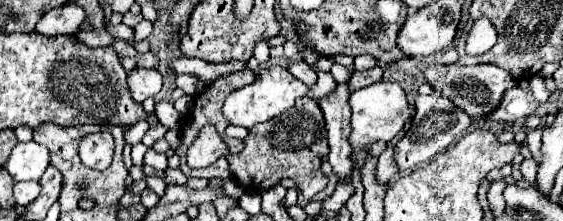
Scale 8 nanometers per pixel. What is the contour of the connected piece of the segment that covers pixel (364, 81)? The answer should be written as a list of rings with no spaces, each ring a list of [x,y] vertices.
[[[376,66],[374,70],[368,70],[368,72],[354,72],[354,74],[350,76],[350,82],[348,82],[350,94],[352,94],[354,90],[366,88],[366,86],[378,82],[378,80],[382,80],[382,68],[380,68],[380,66]]]

